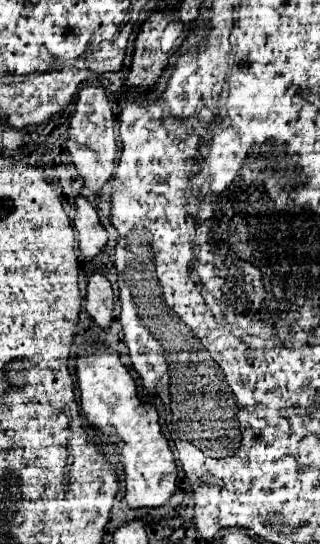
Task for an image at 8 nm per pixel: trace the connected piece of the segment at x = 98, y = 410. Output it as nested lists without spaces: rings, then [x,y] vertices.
[[[105,346],[77,358],[77,378],[83,414],[99,432],[113,438],[117,450],[121,450],[119,454],[125,466],[127,504],[131,508],[161,508],[177,492],[177,468],[173,452],[161,434],[155,406],[139,400],[133,376],[121,364],[119,354]]]

